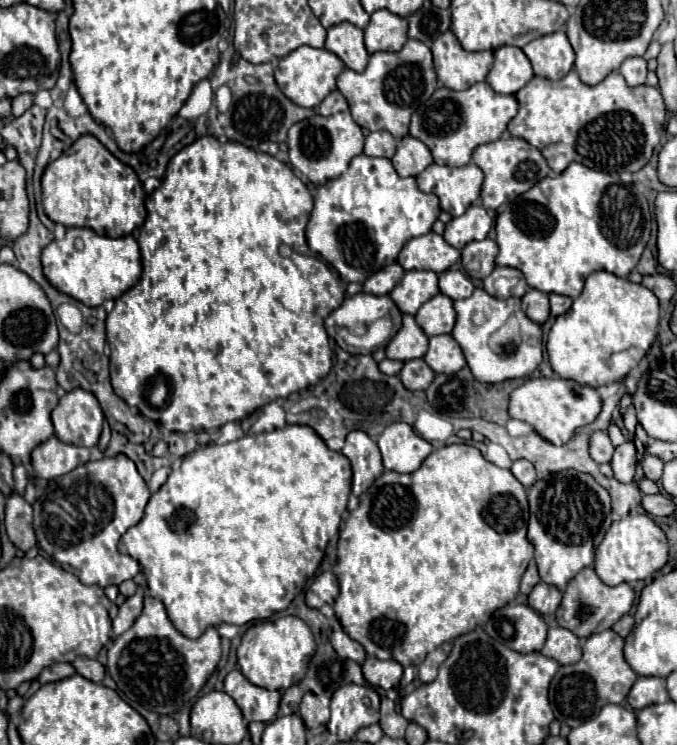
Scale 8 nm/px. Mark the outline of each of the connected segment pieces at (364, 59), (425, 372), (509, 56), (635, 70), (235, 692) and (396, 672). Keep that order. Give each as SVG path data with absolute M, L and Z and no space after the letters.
M349 22L335 24L327 30L325 48L337 54L345 66L355 72L363 72L369 62L369 54L363 44L363 30Z
M417 358L417 360L405 362L399 376L401 376L401 382L405 384L405 388L409 388L409 390L425 390L433 382L435 372L425 364L425 360Z
M501 46L495 50L495 64L487 74L489 86L499 94L515 94L531 78L533 68L529 58L517 46Z
M639 56L635 58L627 58L621 66L619 66L619 72L623 74L623 78L627 80L629 86L639 86L639 84L645 84L645 78L647 78L647 62Z
M239 670L225 676L225 692L237 702L247 722L269 722L279 710L281 694L251 684Z
M367 656L363 662L365 680L383 690L391 690L395 684L399 684L401 674L403 674L403 666L397 660L379 660Z

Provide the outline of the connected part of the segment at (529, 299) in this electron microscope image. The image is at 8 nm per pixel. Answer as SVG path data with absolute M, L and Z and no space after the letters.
M529 290L523 298L523 310L525 314L537 322L537 324L543 324L547 318L549 318L549 296L545 292L539 292L539 290Z

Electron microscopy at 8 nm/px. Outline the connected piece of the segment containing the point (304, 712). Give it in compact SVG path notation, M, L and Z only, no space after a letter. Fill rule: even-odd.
M307 692L303 696L299 712L307 728L317 728L321 724L327 724L329 722L329 698Z

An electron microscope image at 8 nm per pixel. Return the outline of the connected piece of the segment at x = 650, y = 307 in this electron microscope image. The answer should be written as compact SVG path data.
M599 270L585 280L585 288L573 306L557 316L547 338L547 356L551 368L565 380L579 384L603 386L627 376L627 372L639 364L657 338L659 324L659 300L657 296L627 278L619 278L611 272Z

